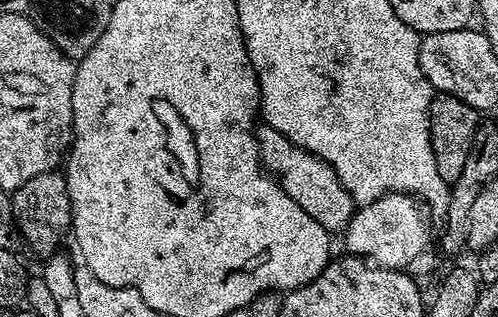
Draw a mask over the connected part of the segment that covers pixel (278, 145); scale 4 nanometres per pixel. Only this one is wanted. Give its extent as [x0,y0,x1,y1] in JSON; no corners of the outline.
[255,123,354,234]

